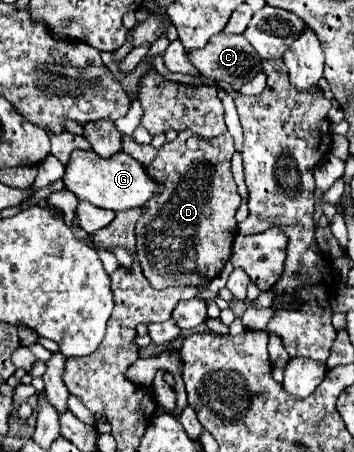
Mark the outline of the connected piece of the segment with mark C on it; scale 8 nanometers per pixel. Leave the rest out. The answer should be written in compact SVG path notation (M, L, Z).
M219 32L217 36L213 36L213 40L209 40L209 44L201 50L191 50L189 54L191 64L209 80L215 82L227 82L231 88L239 88L243 84L247 84L249 80L253 80L259 72L261 72L261 58L257 56L257 52L253 50L253 46L241 36L241 34L233 34L227 36L223 32Z

